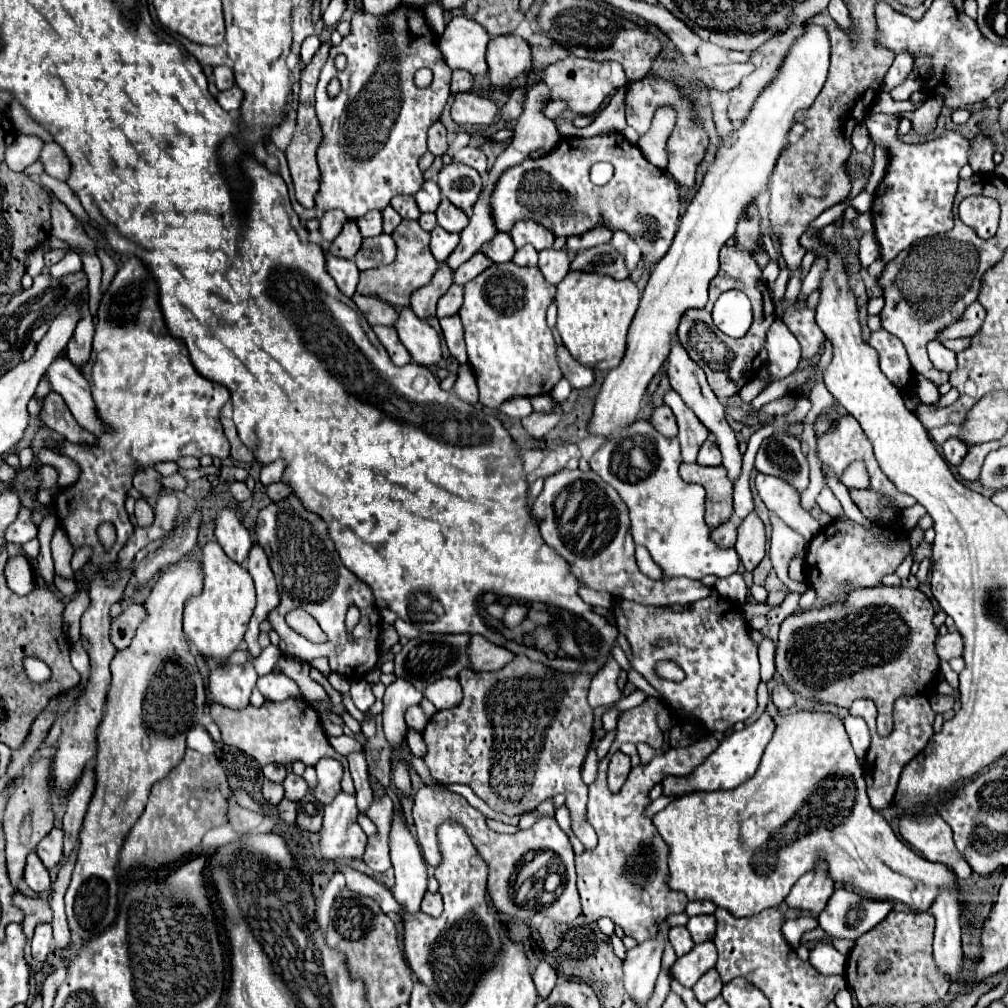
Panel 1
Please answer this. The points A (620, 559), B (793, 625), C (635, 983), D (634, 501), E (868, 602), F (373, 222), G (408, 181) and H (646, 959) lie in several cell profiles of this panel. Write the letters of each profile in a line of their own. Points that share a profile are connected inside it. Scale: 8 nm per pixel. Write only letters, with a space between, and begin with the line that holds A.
A
B E
C H
D
F
G

